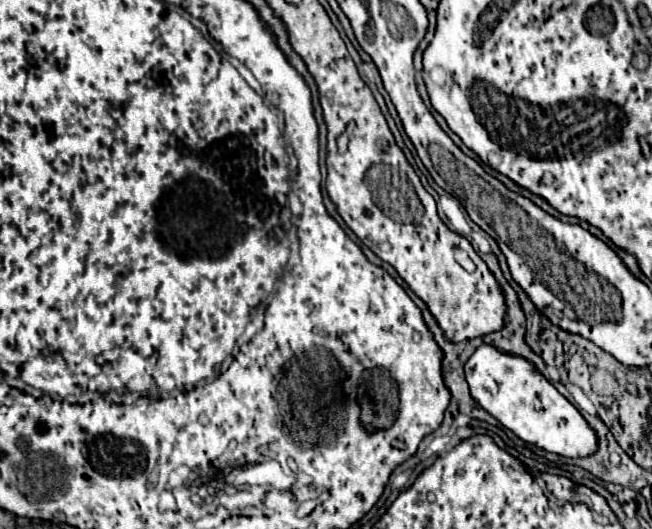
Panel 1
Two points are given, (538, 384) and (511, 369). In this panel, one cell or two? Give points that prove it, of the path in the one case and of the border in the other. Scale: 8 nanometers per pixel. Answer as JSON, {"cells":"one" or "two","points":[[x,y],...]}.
{"cells":"one","points":[[525,374]]}

